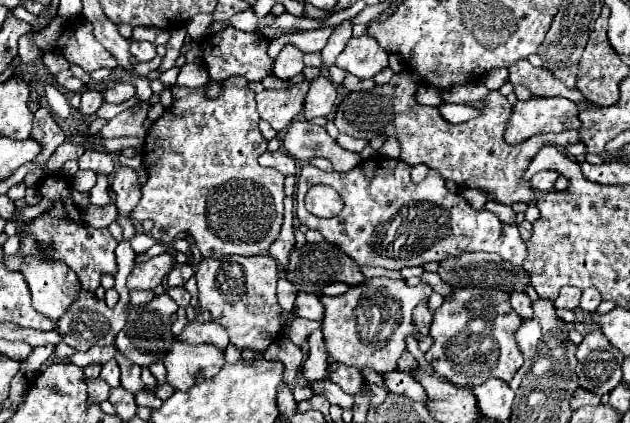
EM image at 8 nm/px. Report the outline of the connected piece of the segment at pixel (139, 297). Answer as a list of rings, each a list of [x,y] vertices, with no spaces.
[[[134,290],[130,291],[130,302],[132,307],[137,308],[148,304],[155,296],[152,291]]]

